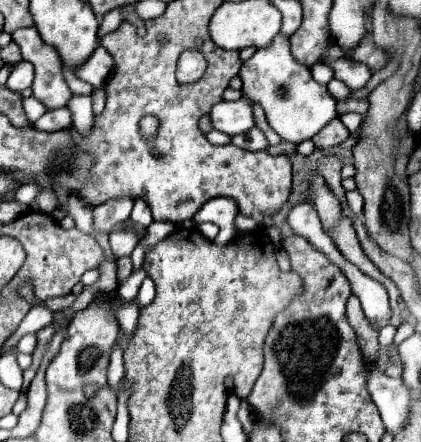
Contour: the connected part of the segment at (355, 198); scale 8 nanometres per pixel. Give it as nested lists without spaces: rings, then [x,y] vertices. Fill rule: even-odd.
[[[352,190],[352,192],[346,192],[346,200],[348,200],[350,210],[352,210],[356,216],[360,216],[360,214],[362,214],[362,196],[360,196],[356,190]]]

